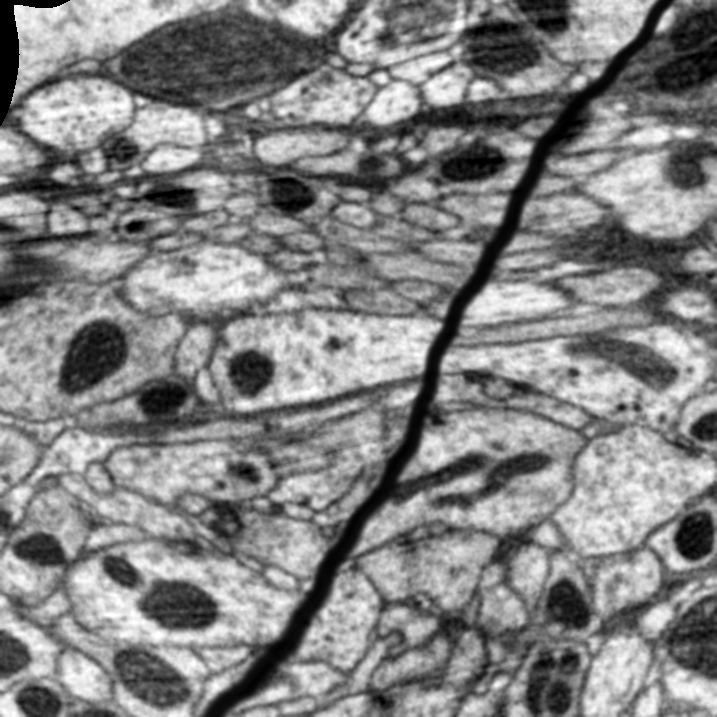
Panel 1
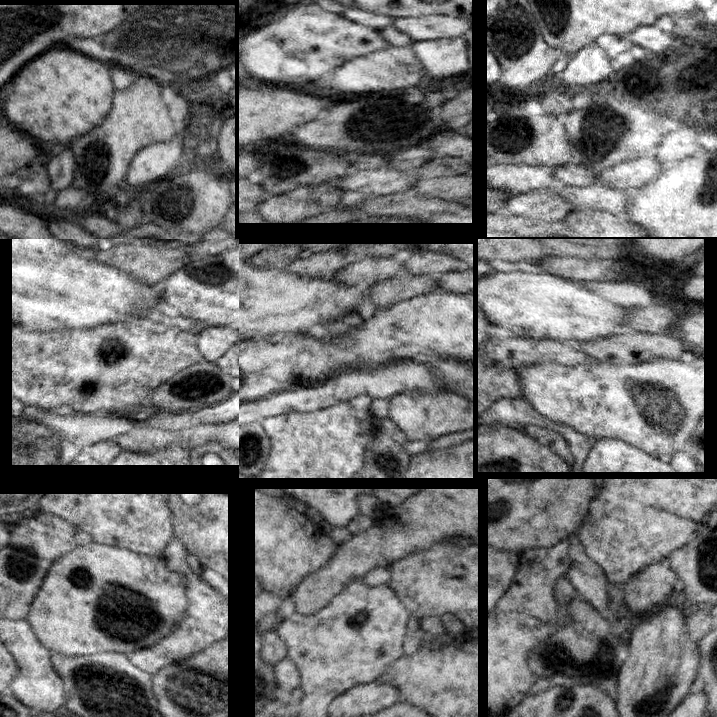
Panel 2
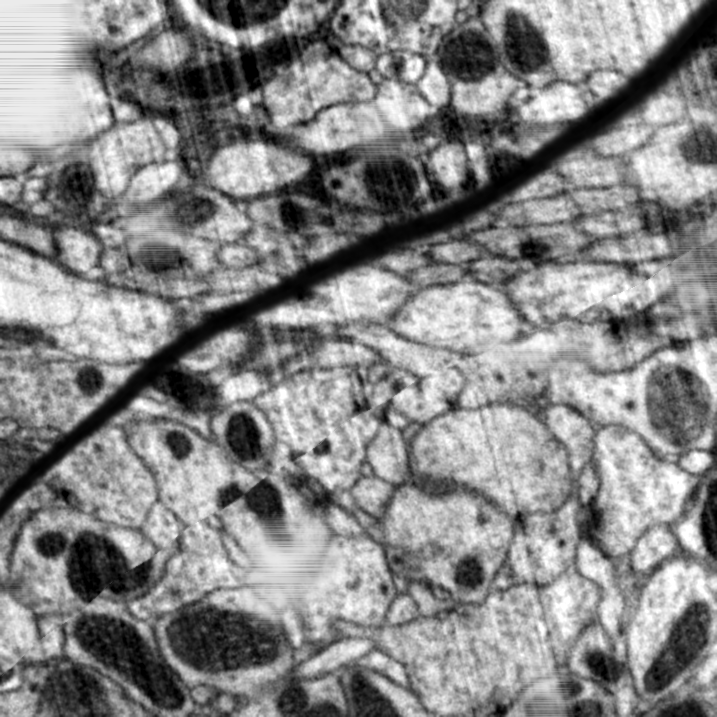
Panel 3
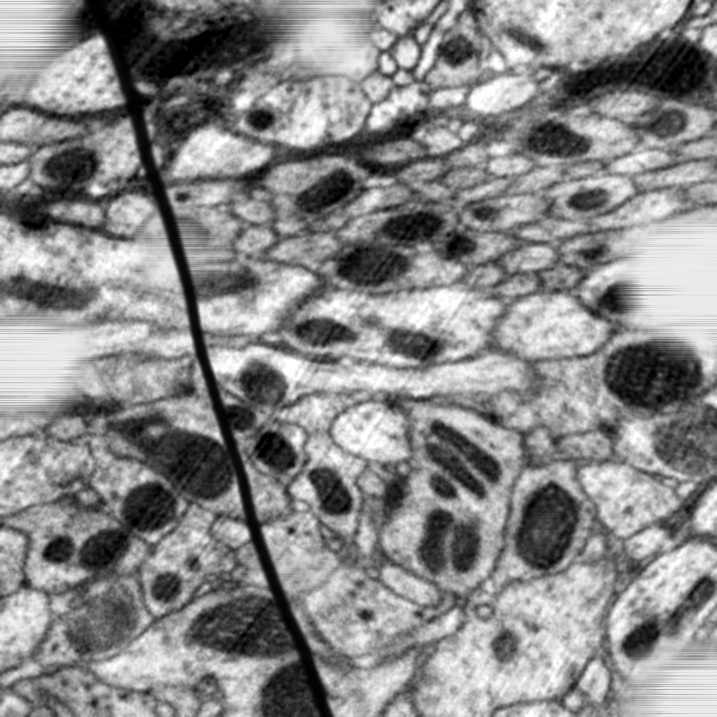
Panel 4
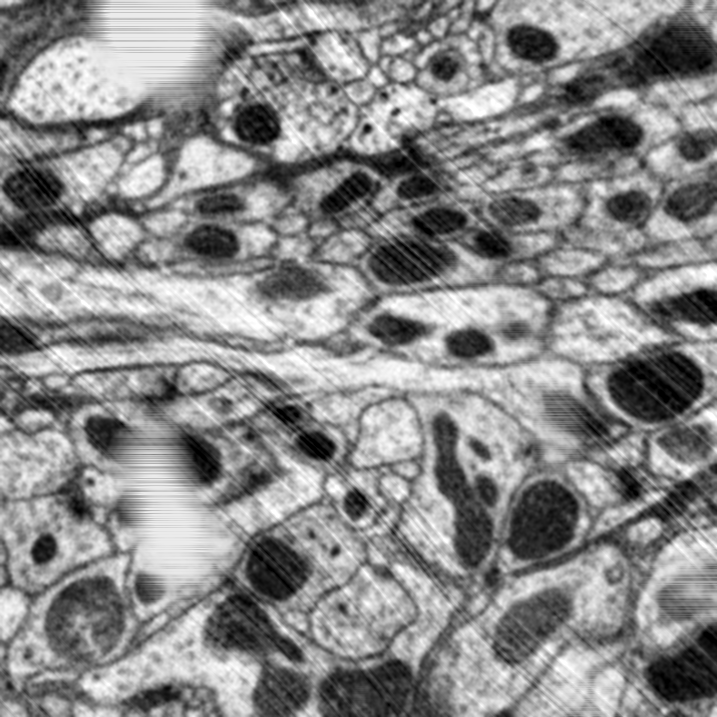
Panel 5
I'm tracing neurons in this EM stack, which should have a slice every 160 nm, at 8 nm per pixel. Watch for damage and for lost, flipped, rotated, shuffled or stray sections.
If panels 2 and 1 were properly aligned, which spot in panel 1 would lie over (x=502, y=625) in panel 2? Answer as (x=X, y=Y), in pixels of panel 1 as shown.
(x=478, y=608)

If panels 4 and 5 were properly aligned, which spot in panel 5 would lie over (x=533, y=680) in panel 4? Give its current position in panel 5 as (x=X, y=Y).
(x=539, y=679)

